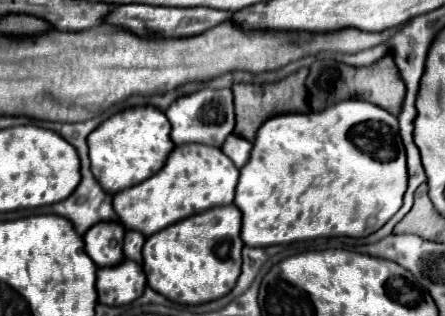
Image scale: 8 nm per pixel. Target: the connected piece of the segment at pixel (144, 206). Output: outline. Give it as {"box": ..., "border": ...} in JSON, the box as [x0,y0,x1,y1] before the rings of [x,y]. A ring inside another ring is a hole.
{"box":[113,144,239,236],"border":[[[183,144],[173,148],[167,164],[149,180],[113,194],[113,210],[125,230],[137,230],[143,236],[151,236],[177,220],[199,214],[215,206],[233,204],[239,170],[235,164],[215,146]]]}

